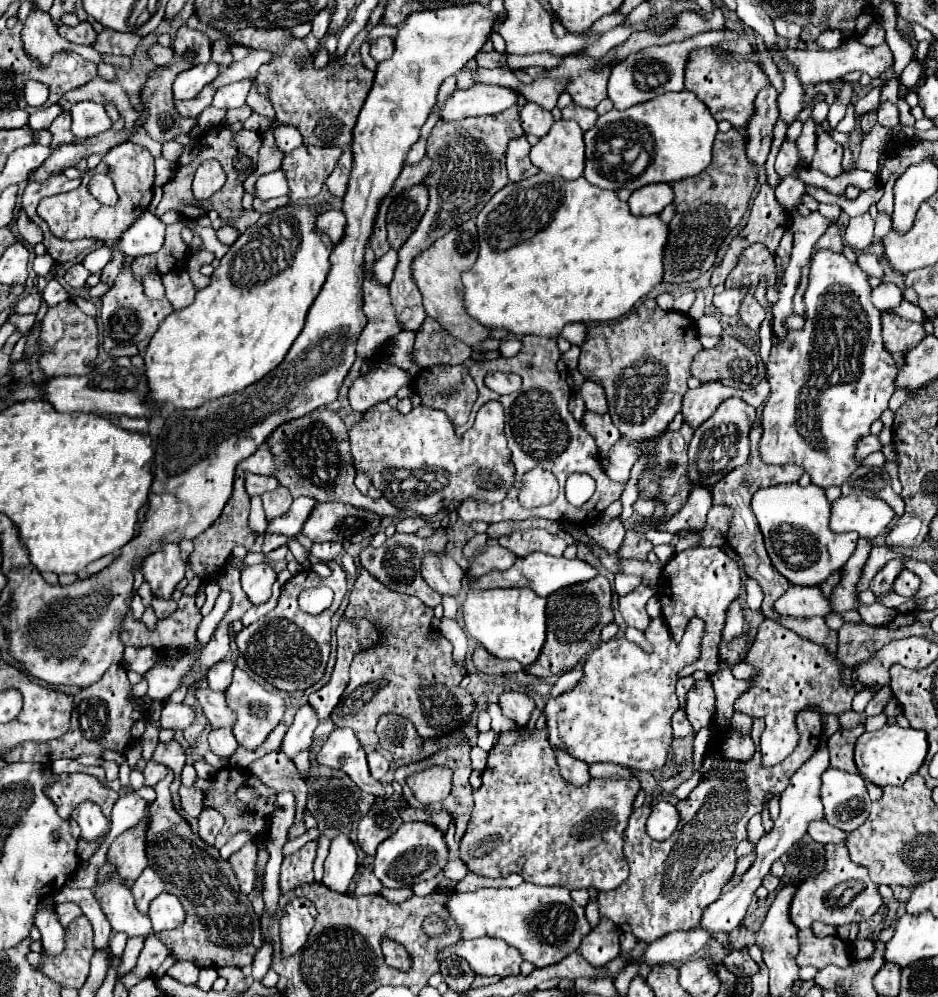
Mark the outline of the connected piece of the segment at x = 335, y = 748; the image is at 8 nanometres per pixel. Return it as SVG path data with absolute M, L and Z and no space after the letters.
M350 729L332 731L322 749L318 751L318 763L348 773L362 791L374 797L384 797L384 787L380 785L380 781L372 779L366 763L366 753L358 739L354 737L354 731Z

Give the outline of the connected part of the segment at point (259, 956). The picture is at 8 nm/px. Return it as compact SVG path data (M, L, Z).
M264 941L254 957L254 963L252 963L252 977L262 981L270 969L270 965L272 965L272 943Z

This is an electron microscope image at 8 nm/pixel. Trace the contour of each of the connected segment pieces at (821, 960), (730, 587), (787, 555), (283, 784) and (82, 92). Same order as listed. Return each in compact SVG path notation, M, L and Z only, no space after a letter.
M802 929L798 933L800 953L795 957L799 967L814 966L824 968L828 965L848 967L853 961L848 943L838 937L816 937L812 929Z
M720 547L714 549L686 549L684 553L676 553L664 567L662 577L658 579L658 601L662 605L662 617L668 625L672 637L678 637L690 617L700 617L706 623L706 637L702 641L702 663L708 667L708 655L718 651L720 635L726 623L726 611L732 601L738 597L742 585L738 561L728 557Z
M784 483L774 485L766 489L758 489L752 497L752 509L758 519L760 531L764 533L766 549L772 559L772 565L794 585L818 585L822 583L830 573L844 567L844 563L852 557L858 541L858 533L834 533L830 529L830 501L824 495L824 489L818 485L798 485L798 483Z
M281 749L272 751L264 755L262 759L254 761L252 765L248 765L248 771L274 791L292 791L296 795L298 809L304 809L306 797L308 797L306 783L300 777L294 761L288 759Z
M96 77L94 81L90 81L88 85L80 87L80 89L74 89L70 93L66 93L60 103L64 107L64 111L70 111L70 107L78 101L84 101L84 99L90 99L90 101L96 101L96 103L102 103L102 101L114 101L118 111L124 113L125 127L131 129L134 126L134 119L138 119L140 112L134 111L128 101L128 95L126 91L118 85L118 83L106 83L104 79Z

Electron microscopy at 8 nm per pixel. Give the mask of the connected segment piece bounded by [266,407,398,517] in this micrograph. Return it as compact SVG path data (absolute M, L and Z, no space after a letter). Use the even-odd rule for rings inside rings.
M320 407L306 417L292 419L270 433L266 439L266 445L270 453L274 455L274 467L276 473L274 477L278 479L280 485L288 487L292 497L298 499L302 495L314 497L318 501L340 501L340 503L352 503L356 507L364 507L370 511L376 511L378 515L398 515L398 511L384 499L370 499L362 495L356 485L354 485L354 465L350 457L350 443L346 437L346 425L340 419L336 411L330 411L326 407ZM286 467L296 467L294 471L288 471Z

